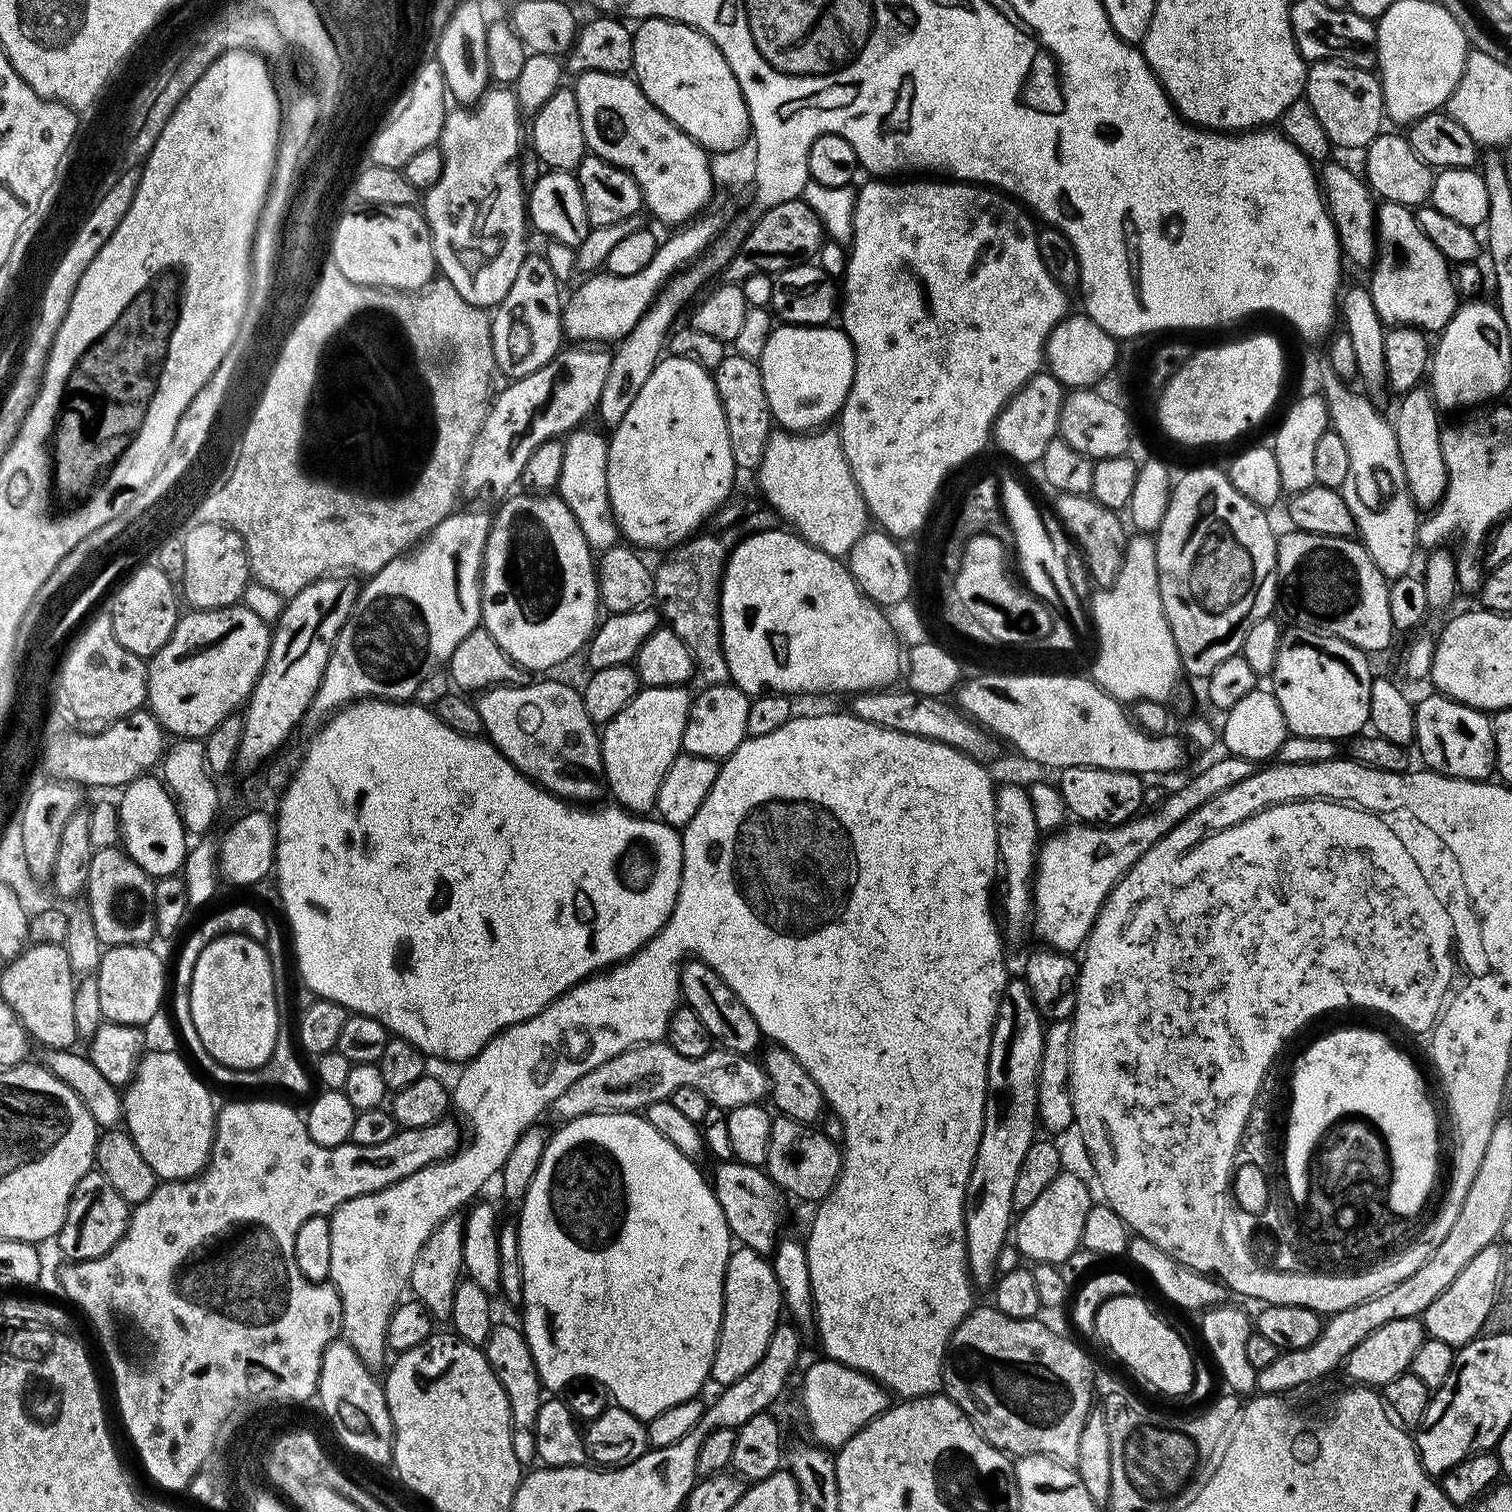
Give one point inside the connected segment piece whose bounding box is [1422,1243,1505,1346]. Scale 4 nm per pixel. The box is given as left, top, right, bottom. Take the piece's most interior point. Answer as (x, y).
(1457, 1316)

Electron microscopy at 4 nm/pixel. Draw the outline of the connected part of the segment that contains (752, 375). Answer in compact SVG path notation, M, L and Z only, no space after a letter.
M725 354L722 362L711 369L712 381L722 402L722 414L726 414L726 434L730 434L730 450L734 454L737 469L755 470L762 462L762 454L768 445L768 437L774 431L770 402L766 402L766 390L762 386L762 374L757 361Z

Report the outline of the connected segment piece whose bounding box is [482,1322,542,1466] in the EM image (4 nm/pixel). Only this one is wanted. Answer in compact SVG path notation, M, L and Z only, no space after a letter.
M493 1323L492 1332L488 1340L482 1346L486 1359L490 1362L490 1370L502 1382L502 1390L506 1390L506 1398L510 1402L510 1414L512 1415L512 1433L510 1442L514 1442L514 1458L522 1466L528 1466L536 1460L536 1423L538 1422L538 1410L542 1403L542 1385L540 1375L534 1366L534 1354L530 1354L528 1340L519 1327L512 1324Z

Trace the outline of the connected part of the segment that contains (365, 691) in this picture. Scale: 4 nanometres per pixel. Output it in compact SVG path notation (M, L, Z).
M453 511L433 528L415 550L396 557L382 570L367 577L365 584L368 585L359 589L356 605L338 634L330 662L326 662L322 682L314 694L311 711L317 712L320 718L358 700L411 701L418 686L422 686L422 682L426 682L426 678L441 666L447 665L454 654L454 646L458 646L458 642L462 642L462 638L481 623L480 573L484 570L484 551L492 521L488 518L480 520L476 512L460 511Z

